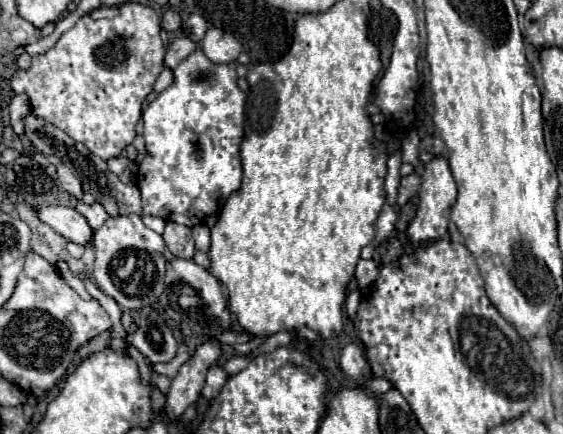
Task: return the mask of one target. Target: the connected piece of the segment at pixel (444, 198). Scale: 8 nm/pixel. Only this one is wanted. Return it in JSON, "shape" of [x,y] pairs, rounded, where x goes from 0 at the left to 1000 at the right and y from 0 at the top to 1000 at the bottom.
{"shape":[[[769,359],[762,378],[755,378],[755,401],[751,401],[751,424],[744,438],[744,484],[737,507],[723,525],[723,548],[730,558],[762,558],[776,548],[794,548],[794,516],[798,516],[798,488],[801,475],[812,456],[812,429],[798,387],[798,373],[790,359]]]}

